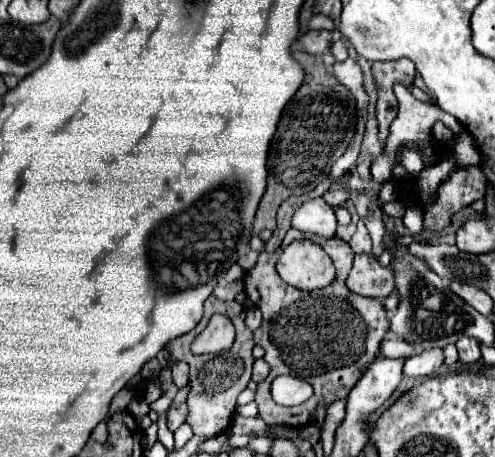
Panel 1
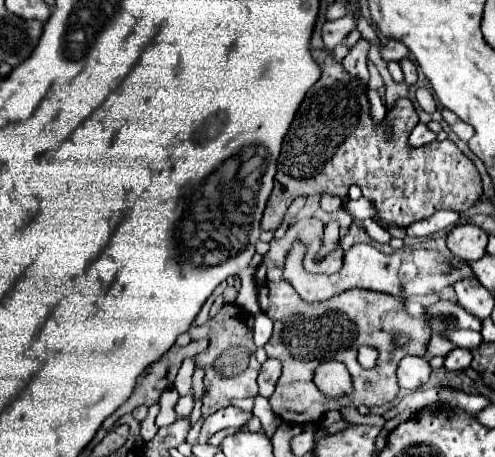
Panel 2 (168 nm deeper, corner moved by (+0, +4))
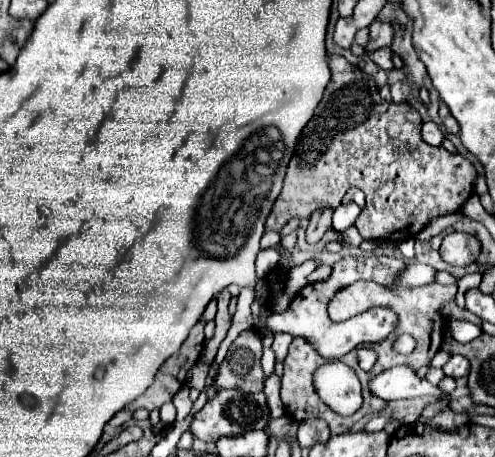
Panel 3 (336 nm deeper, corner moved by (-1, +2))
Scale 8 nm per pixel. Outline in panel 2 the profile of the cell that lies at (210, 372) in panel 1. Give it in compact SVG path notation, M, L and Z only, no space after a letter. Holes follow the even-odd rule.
M226 305L222 311L204 327L192 327L192 337L208 337L210 345L204 353L196 355L196 363L202 365L206 371L204 383L208 387L208 393L202 399L202 415L208 417L214 411L228 407L230 399L244 399L244 397L256 397L258 395L258 383L256 377L260 373L260 363L256 361L256 345L252 339L252 329L246 325L248 315L238 309L236 305Z

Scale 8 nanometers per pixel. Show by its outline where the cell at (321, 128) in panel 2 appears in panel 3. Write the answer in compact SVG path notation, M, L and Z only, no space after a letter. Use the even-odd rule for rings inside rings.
M329 55L331 81L325 87L325 95L315 109L313 119L307 123L297 139L295 153L289 161L283 191L275 199L275 205L267 217L267 231L281 231L291 219L307 219L317 207L329 205L337 207L345 195L347 187L359 187L367 195L365 211L359 215L355 226L363 239L383 239L383 241L403 241L415 237L427 223L437 217L451 215L463 207L463 203L473 195L477 171L473 163L459 155L449 153L443 147L433 147L421 139L421 115L409 103L383 101L377 93L371 75L353 67L341 55Z

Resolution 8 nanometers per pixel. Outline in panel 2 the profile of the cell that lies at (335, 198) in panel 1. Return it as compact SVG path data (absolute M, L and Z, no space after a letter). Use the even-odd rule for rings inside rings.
M322 195L322 197L320 197L320 207L322 207L326 213L334 213L334 211L338 211L338 209L342 207L342 201L336 199L336 197L332 197L332 195Z

